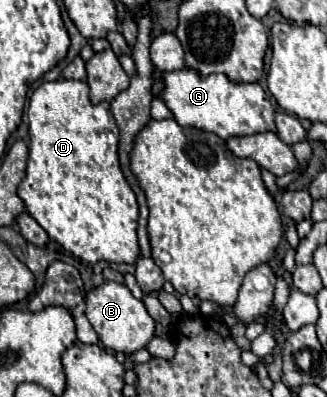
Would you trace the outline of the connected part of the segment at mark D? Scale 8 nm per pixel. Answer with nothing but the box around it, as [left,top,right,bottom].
[18,80,140,264]

